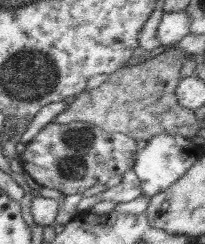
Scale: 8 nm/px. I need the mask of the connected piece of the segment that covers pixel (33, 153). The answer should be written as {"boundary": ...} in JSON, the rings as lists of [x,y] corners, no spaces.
{"boundary":[[[72,121],[68,124],[59,124],[55,122],[49,122],[45,127],[43,127],[39,133],[28,143],[25,145],[25,151],[20,154],[21,166],[25,173],[28,173],[39,185],[42,187],[50,187],[51,189],[57,189],[57,191],[61,191],[66,196],[71,195],[72,193],[83,193],[87,191],[89,187],[93,187],[94,185],[103,185],[106,184],[111,177],[115,177],[115,175],[125,175],[125,171],[134,170],[135,164],[135,155],[138,153],[137,140],[133,139],[131,136],[120,134],[119,132],[107,132],[103,131],[100,127],[93,125],[92,123],[85,123],[80,121]]]}

